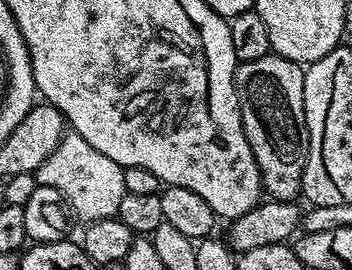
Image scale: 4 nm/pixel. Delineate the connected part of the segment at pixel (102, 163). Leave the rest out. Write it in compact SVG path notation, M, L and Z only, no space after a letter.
M66 133L59 141L55 153L39 165L35 172L38 187L59 189L69 203L69 210L78 220L85 219L86 224L100 219L114 218L119 209L119 201L123 201L125 190L125 168L111 161L111 157L103 157L95 145L87 145L83 137L75 133Z

